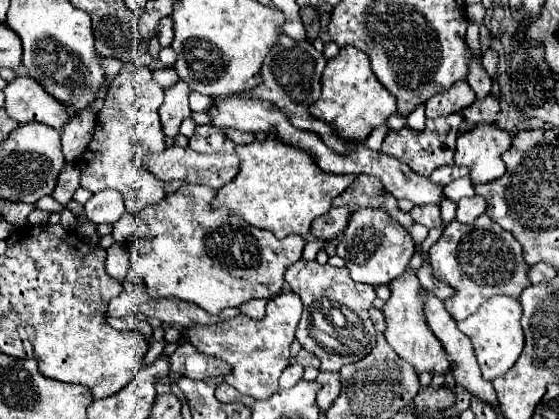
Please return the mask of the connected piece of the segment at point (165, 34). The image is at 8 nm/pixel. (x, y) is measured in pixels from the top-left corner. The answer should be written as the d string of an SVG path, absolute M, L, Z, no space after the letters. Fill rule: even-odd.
M165 17L163 21L159 21L157 25L157 39L161 43L161 47L169 47L173 41L173 19Z

